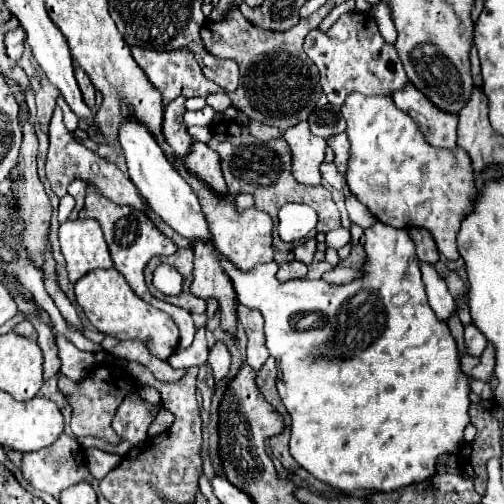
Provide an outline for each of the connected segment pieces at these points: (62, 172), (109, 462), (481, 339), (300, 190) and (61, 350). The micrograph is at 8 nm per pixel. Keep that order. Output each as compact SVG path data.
M56 105L54 109L54 115L52 115L52 121L50 121L50 131L48 131L48 137L50 137L50 147L48 147L48 155L46 155L46 177L50 181L50 187L52 191L58 195L58 197L64 197L66 195L66 187L74 181L74 179L82 179L82 181L88 181L92 185L96 185L100 189L100 193L104 197L108 197L110 201L118 203L118 205L128 205L128 207L134 207L134 209L140 209L140 211L146 211L146 201L138 195L138 189L132 185L130 177L126 177L118 165L110 163L108 159L102 159L98 157L94 151L86 149L82 143L78 143L74 139L74 135L64 127L62 123L62 109Z
M92 447L92 449L84 449L84 461L86 461L86 467L92 473L92 477L100 481L110 469L114 469L122 461L122 457Z
M466 325L464 327L464 337L466 337L466 345L468 345L468 353L478 357L484 347L486 347L486 337L480 333L480 329L476 329L476 325Z
M222 121L218 125L212 127L212 139L208 143L212 149L216 149L220 153L220 161L222 161L222 173L228 185L228 191L232 195L238 193L252 193L256 199L256 207L260 207L260 211L266 211L276 225L276 215L278 209L286 203L306 203L312 205L314 211L318 213L318 227L316 227L316 235L318 233L328 233L332 229L340 227L340 213L338 207L332 201L332 195L328 189L324 187L304 187L300 185L290 171L290 149L288 143L280 137L280 139L272 139L272 141L260 141L256 137L250 135L248 127L238 125L234 121Z
M56 333L56 341L58 341L58 357L62 359L62 369L60 369L62 375L80 383L86 377L86 371L94 367L94 355L76 349L70 341L66 341L58 333Z

